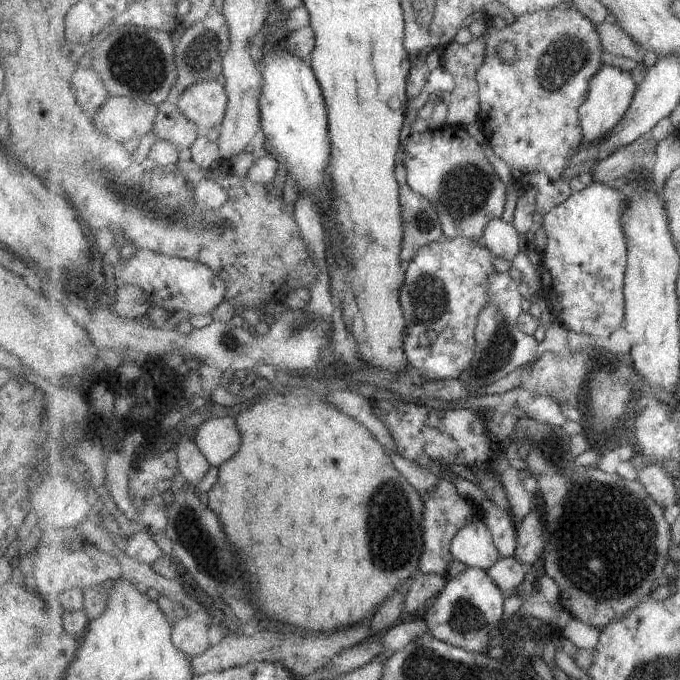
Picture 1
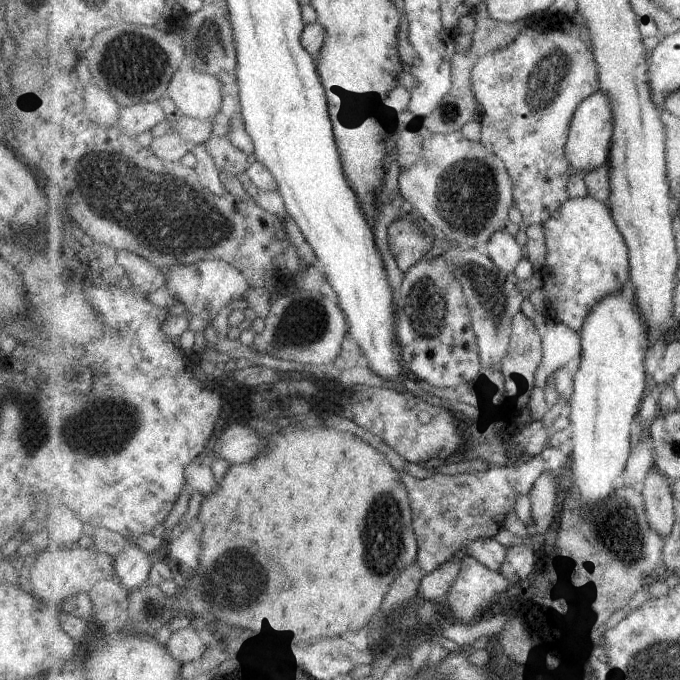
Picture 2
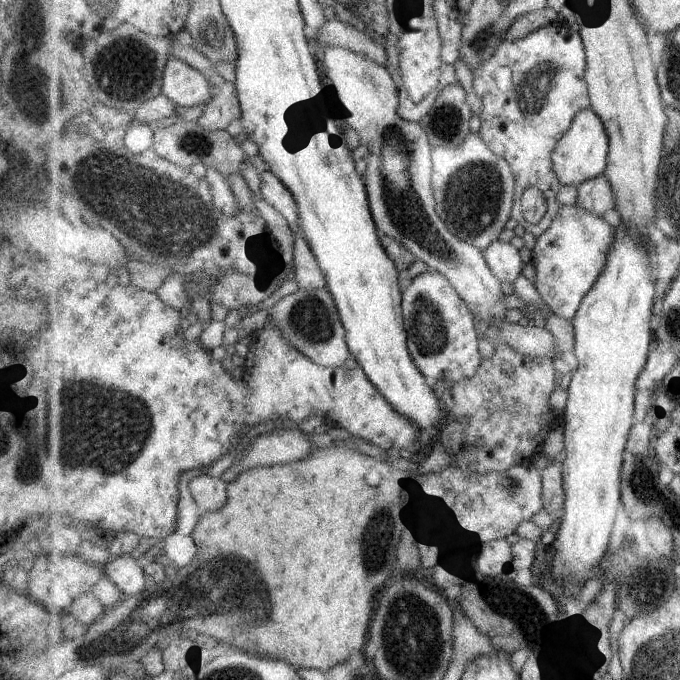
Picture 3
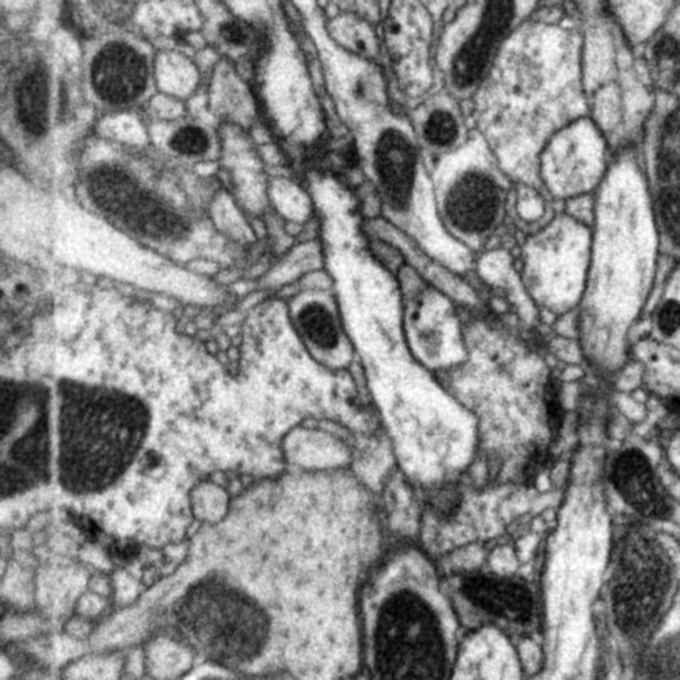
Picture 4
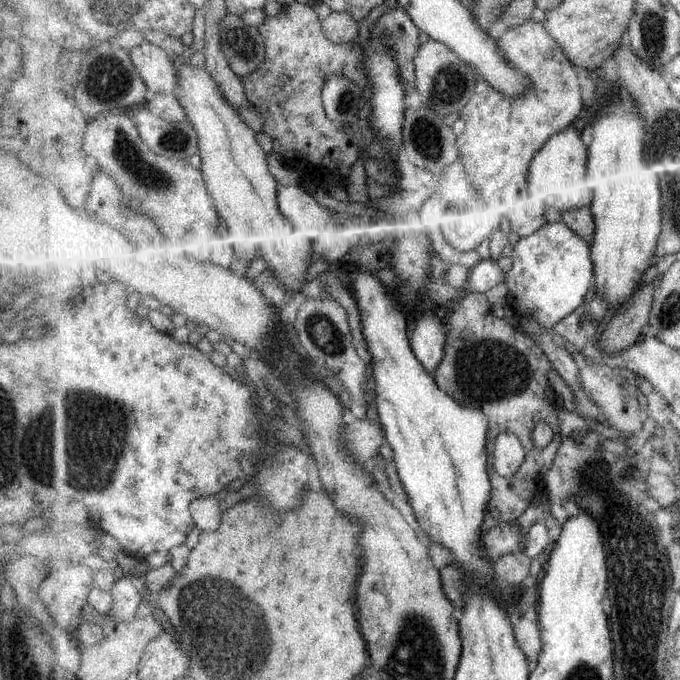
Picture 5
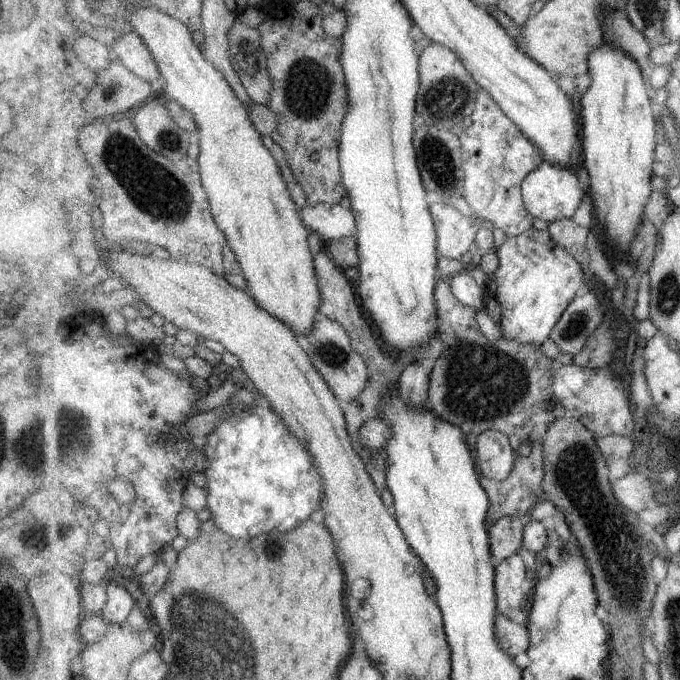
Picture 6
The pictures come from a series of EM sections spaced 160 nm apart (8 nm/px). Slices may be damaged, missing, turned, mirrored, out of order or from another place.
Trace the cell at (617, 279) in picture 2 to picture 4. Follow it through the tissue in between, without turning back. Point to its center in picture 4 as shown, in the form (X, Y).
(557, 261)

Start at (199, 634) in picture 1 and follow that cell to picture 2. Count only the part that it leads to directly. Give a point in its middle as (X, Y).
(186, 645)

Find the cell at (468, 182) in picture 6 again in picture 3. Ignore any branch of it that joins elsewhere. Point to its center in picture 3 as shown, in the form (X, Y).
(532, 89)

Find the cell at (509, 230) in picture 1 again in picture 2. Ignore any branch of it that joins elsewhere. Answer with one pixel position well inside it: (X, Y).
(504, 248)

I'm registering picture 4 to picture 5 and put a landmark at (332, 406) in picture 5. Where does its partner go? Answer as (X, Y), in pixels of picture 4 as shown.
(326, 407)

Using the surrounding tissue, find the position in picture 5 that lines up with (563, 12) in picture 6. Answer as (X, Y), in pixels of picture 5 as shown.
(557, 13)

